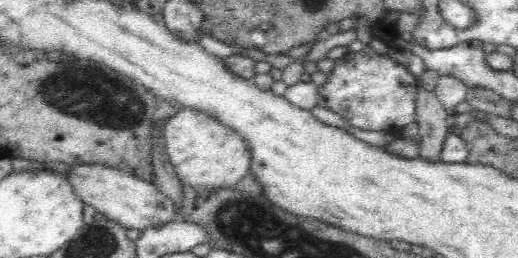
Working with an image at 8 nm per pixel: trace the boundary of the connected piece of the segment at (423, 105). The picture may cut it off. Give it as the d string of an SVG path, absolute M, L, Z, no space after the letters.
M419 83L416 93L415 125L419 126L419 157L432 161L441 161L442 145L446 141L450 128L446 124L447 111L433 91L426 91Z

